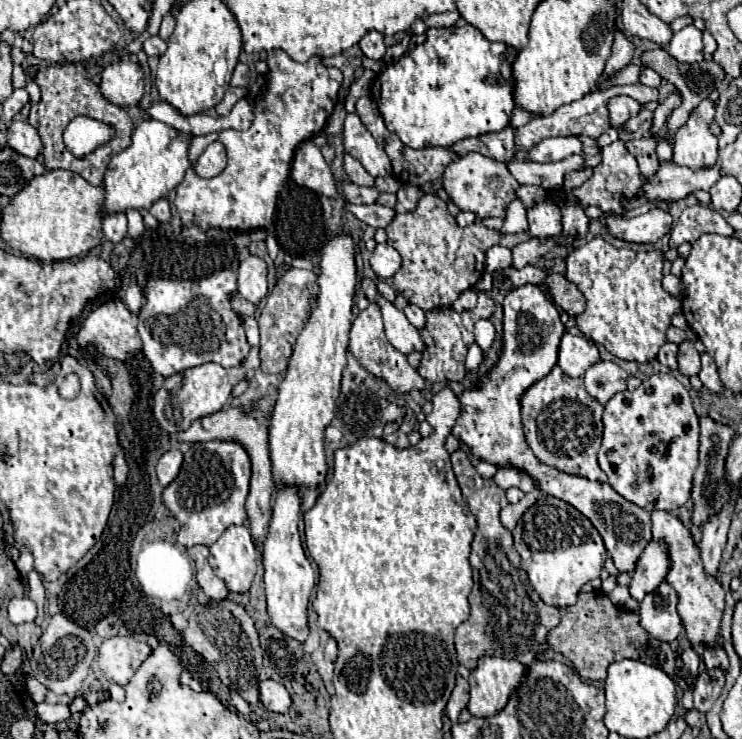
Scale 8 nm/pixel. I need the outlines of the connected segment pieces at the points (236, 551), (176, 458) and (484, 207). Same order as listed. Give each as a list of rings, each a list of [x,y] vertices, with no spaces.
[[[231,526],[211,546],[209,564],[229,592],[249,592],[257,570],[257,548],[247,526]]]
[[[177,448],[165,452],[165,454],[159,458],[159,462],[157,462],[157,478],[159,478],[159,482],[161,482],[163,486],[167,486],[167,484],[177,476],[177,472],[179,472],[179,468],[181,468],[181,462],[183,462],[183,454],[181,454],[181,450],[177,450]]]
[[[469,152],[445,168],[443,188],[459,210],[473,212],[477,218],[505,218],[509,204],[517,198],[519,182],[511,176],[505,162],[497,162],[479,152]]]

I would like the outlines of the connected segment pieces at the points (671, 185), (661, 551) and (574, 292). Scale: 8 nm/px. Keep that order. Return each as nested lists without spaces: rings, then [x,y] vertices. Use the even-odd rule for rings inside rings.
[[[663,162],[657,174],[643,184],[643,198],[677,202],[697,190],[709,190],[719,178],[719,166],[701,168],[693,172],[689,168],[677,166],[675,162]]]
[[[649,542],[637,560],[637,568],[631,574],[629,584],[631,598],[641,602],[645,594],[653,592],[653,588],[657,588],[665,580],[667,570],[669,570],[667,548],[659,542]]]
[[[549,274],[545,278],[545,286],[549,288],[553,302],[559,308],[563,308],[569,316],[579,316],[585,310],[583,292],[573,282],[569,282],[563,274]]]

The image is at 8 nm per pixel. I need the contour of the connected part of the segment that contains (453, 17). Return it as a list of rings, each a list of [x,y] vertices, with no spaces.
[[[455,10],[455,12],[433,14],[433,16],[429,16],[429,18],[425,20],[425,24],[427,24],[429,28],[449,28],[449,26],[453,26],[457,20],[459,20],[459,12]]]

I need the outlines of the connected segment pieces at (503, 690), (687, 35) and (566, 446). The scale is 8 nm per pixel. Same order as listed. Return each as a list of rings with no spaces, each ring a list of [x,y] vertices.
[[[485,656],[471,672],[471,700],[467,710],[471,716],[489,718],[505,708],[509,696],[525,680],[527,666],[517,660]]]
[[[693,24],[685,26],[683,30],[675,32],[667,52],[679,60],[679,62],[703,62],[703,42],[701,42],[703,32],[697,30]]]
[[[553,368],[545,378],[525,390],[521,398],[521,416],[529,448],[535,456],[561,472],[577,474],[589,480],[607,482],[605,472],[597,464],[597,450],[601,446],[603,406],[591,398],[583,386],[583,378],[569,378],[561,368]]]

